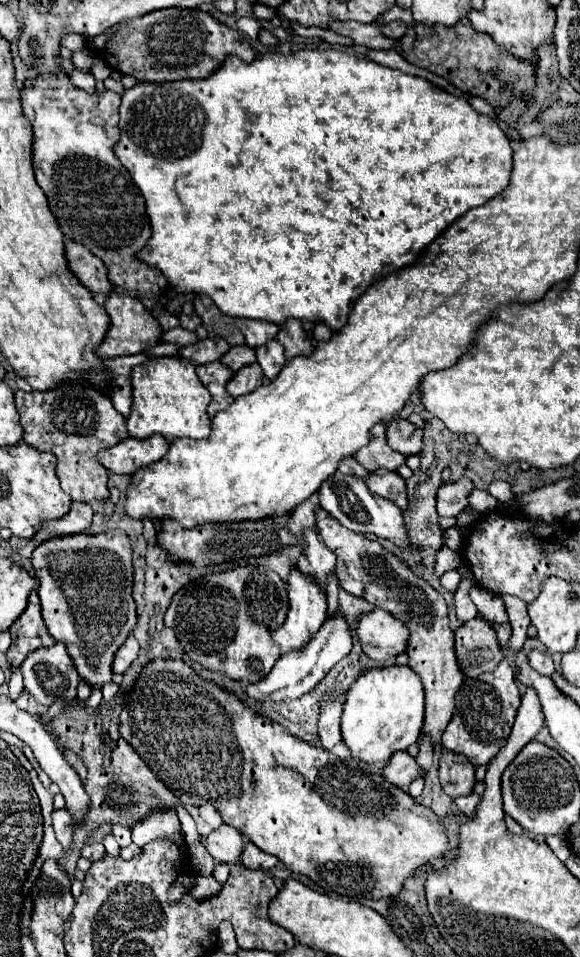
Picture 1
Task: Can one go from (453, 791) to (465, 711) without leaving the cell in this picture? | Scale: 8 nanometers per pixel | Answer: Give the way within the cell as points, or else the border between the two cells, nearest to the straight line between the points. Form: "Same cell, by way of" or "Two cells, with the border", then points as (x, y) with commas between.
Two cells, with the border (444, 748), (464, 755), (475, 768)

